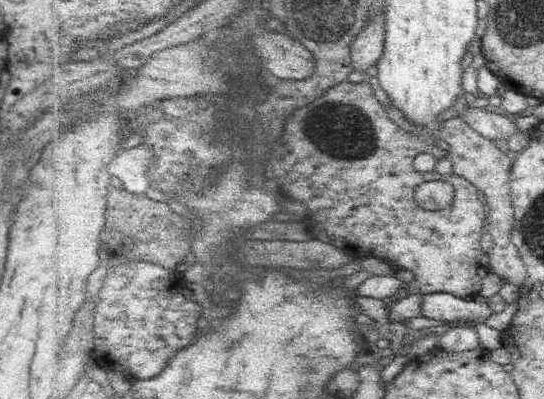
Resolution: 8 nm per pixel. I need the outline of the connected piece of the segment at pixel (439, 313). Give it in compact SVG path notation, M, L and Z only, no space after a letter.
M437 292L434 294L425 294L423 304L423 316L436 320L458 322L458 320L468 320L470 323L485 323L494 316L494 310L488 302L476 302L472 298L463 299L450 292Z

